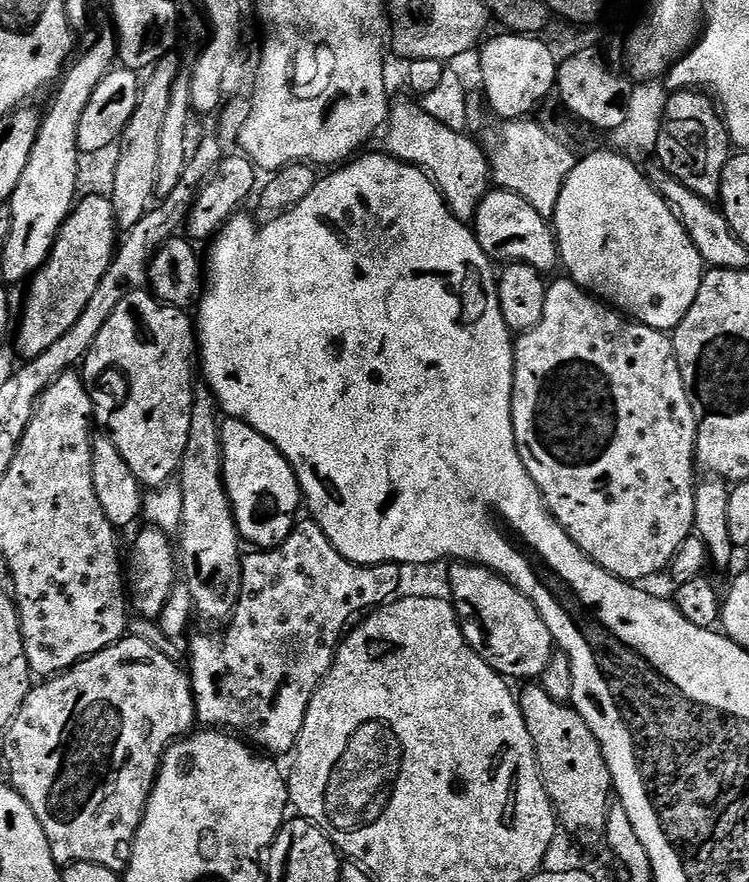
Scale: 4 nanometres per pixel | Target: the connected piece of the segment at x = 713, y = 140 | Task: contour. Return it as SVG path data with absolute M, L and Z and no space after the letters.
M676 90L668 97L660 136L654 147L659 167L670 173L699 198L711 202L720 199L720 183L730 159L730 137L718 104L700 90Z

